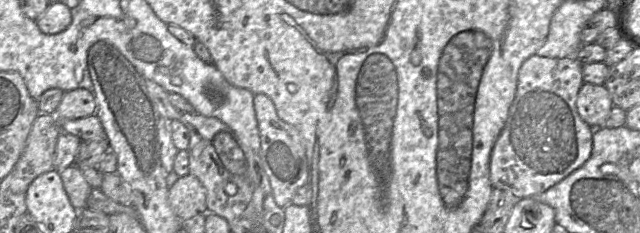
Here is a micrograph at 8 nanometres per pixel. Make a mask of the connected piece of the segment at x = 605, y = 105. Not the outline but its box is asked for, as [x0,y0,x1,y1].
[576,83,613,128]

